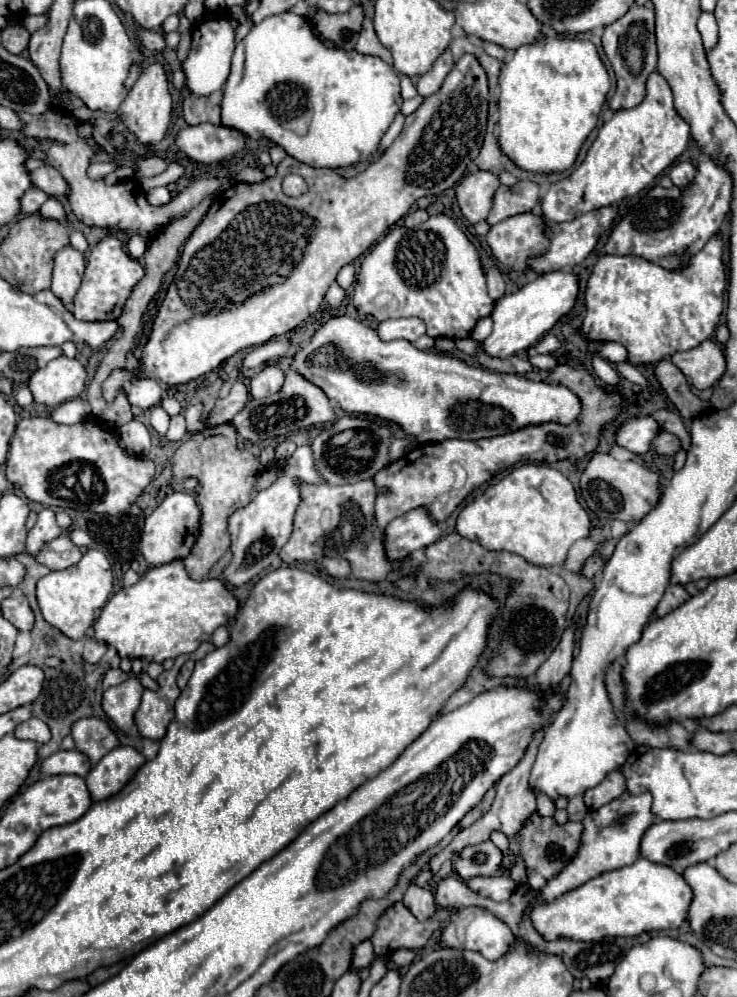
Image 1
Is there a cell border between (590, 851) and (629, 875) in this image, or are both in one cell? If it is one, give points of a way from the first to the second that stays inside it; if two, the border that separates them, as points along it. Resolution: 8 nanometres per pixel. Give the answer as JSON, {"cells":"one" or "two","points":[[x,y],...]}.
{"cells":"two","points":[[575,888],[585,884],[591,878],[603,874],[603,872],[610,872],[611,870],[634,864],[640,857]]}

